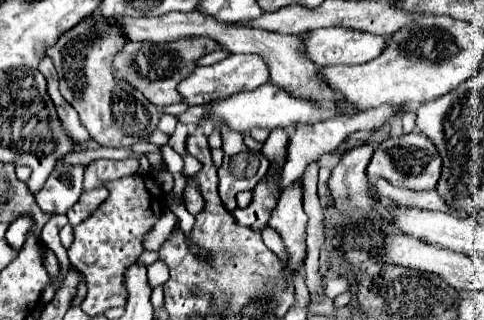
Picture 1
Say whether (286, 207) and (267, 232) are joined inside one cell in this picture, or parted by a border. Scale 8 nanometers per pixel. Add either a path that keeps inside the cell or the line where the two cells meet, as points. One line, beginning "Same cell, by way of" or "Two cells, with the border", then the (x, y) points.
Two cells, with the border (267, 225), (282, 237), (282, 241), (286, 245), (287, 261), (282, 263)

